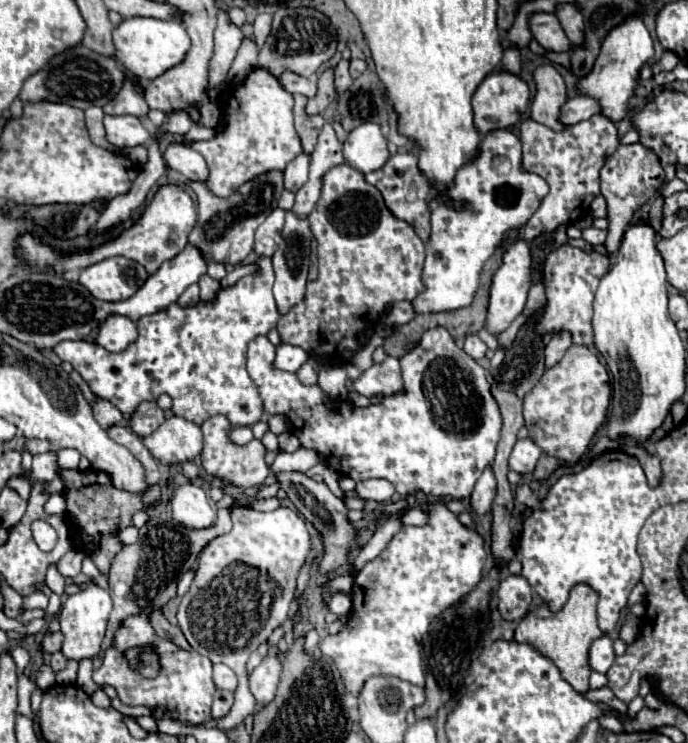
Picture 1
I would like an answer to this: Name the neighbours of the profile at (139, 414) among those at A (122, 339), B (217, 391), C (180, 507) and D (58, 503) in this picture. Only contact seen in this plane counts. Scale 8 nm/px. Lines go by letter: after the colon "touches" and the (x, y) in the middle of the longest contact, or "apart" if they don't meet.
A: apart
B: touches (138, 405)
C: apart
D: apart

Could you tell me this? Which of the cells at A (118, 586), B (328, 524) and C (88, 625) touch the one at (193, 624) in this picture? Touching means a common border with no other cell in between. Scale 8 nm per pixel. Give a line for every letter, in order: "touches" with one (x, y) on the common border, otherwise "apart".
A: touches (220, 534)
B: touches (300, 515)
C: apart

